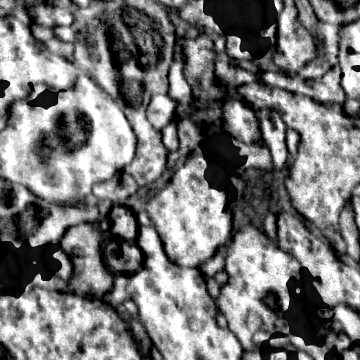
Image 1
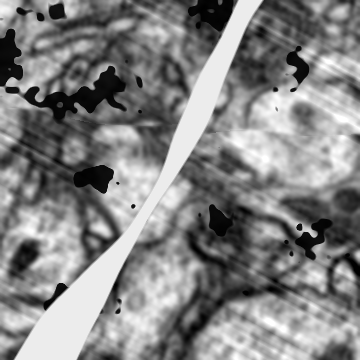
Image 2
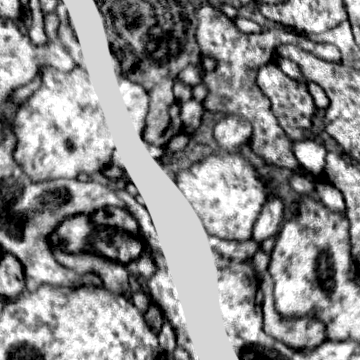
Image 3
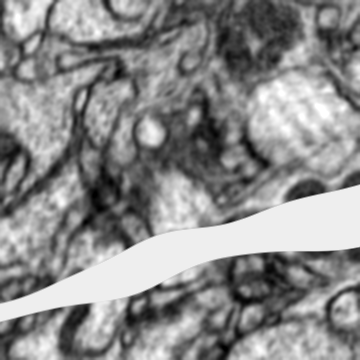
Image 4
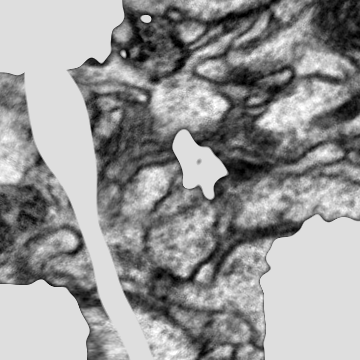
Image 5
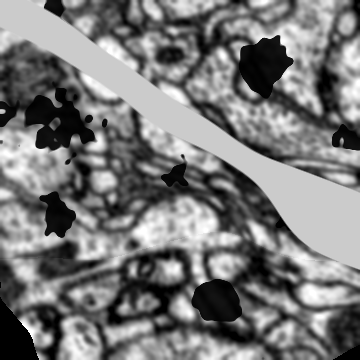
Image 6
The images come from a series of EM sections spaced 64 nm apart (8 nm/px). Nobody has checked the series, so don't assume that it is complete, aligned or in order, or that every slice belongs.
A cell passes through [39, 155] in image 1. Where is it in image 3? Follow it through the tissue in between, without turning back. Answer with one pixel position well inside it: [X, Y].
[76, 119]

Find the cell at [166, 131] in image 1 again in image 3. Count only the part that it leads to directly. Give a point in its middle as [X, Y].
[191, 111]

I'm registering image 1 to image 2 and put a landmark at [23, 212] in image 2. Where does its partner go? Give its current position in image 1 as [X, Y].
[281, 261]

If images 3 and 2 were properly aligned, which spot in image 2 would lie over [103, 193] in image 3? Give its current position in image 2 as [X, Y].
[245, 197]

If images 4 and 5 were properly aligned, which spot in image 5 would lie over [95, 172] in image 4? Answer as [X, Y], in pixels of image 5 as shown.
[231, 193]

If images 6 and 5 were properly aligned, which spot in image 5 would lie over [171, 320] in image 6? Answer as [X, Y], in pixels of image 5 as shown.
[187, 19]

